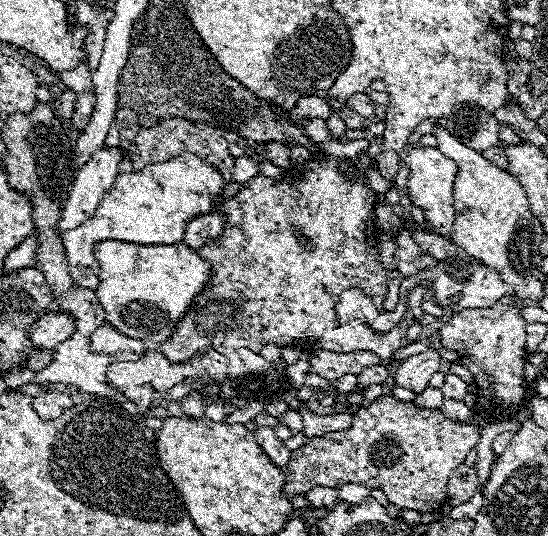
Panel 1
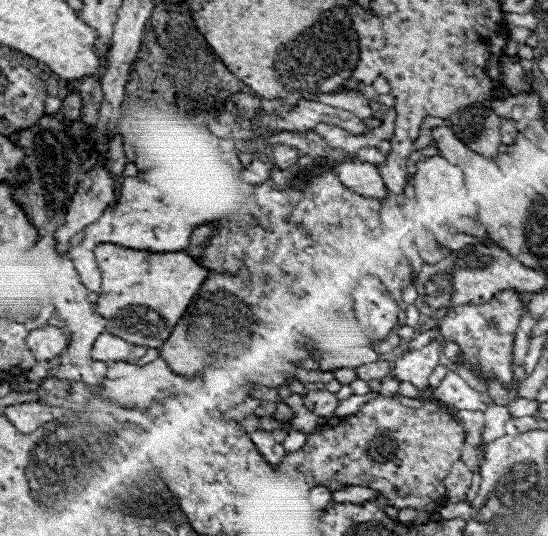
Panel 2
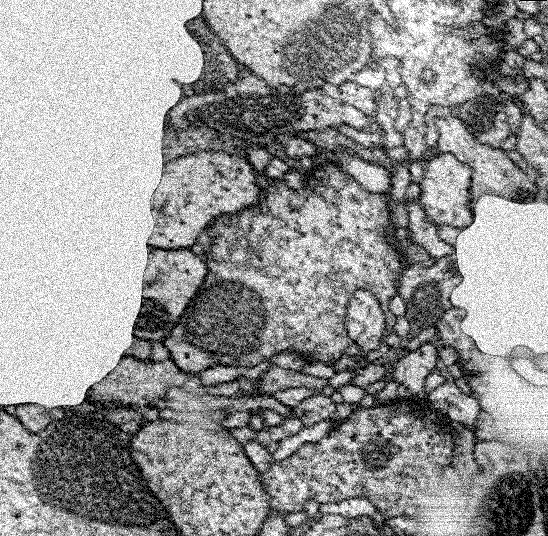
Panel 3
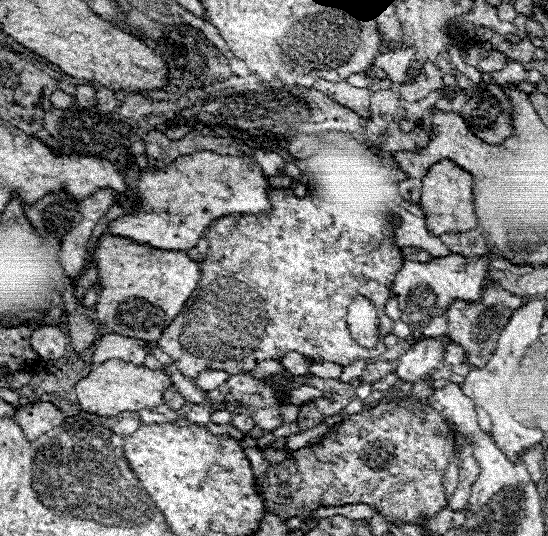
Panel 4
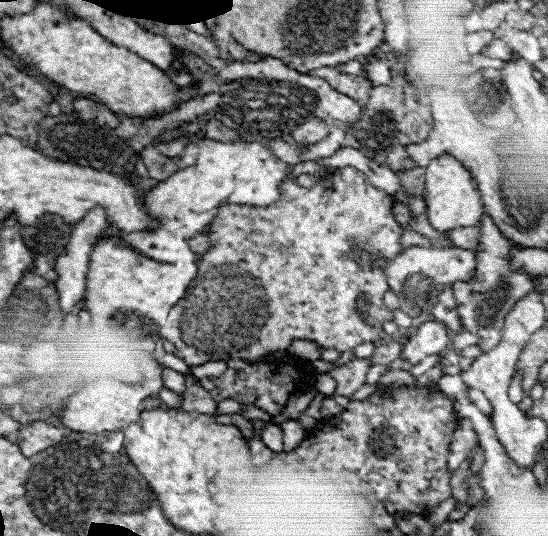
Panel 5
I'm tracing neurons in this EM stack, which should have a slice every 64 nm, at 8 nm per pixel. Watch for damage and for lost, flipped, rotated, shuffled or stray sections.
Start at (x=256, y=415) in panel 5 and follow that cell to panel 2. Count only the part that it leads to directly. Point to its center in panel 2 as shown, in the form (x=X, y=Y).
(x=248, y=409)

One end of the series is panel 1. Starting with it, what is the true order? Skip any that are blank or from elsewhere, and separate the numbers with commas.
1, 2, 3, 4, 5

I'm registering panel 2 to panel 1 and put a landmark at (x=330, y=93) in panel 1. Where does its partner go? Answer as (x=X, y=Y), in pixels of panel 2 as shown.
(x=334, y=96)

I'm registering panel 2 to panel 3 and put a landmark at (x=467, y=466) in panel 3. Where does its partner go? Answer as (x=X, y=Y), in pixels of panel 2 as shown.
(x=476, y=460)

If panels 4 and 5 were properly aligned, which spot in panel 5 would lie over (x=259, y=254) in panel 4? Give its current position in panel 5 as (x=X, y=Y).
(x=262, y=241)

